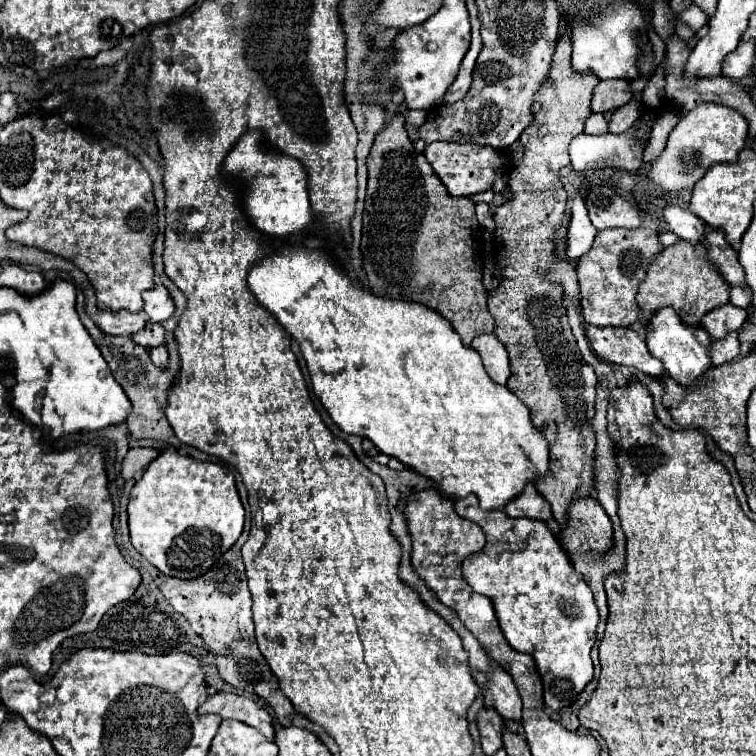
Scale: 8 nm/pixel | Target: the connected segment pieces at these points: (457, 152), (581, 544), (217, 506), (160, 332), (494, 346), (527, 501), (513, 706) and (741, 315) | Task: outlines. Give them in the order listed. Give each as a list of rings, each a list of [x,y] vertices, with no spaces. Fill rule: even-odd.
[[[433,142],[425,150],[427,162],[433,166],[435,174],[441,178],[445,188],[449,190],[451,196],[471,196],[477,192],[491,190],[491,184],[495,176],[501,170],[511,168],[511,156],[503,150],[491,150],[487,146],[479,144],[449,144],[449,142]]]
[[[585,498],[575,504],[571,504],[571,518],[567,522],[567,528],[561,530],[561,542],[567,552],[609,552],[613,546],[613,528],[611,520],[601,508],[601,504],[595,498]]]
[[[163,450],[145,470],[143,478],[133,486],[129,496],[129,530],[135,550],[145,556],[163,574],[177,578],[203,576],[241,536],[245,510],[235,488],[233,472],[217,462],[199,462],[181,456],[175,450]]]
[[[147,322],[147,328],[143,328],[143,332],[135,332],[135,336],[131,336],[131,340],[135,340],[137,344],[141,344],[145,348],[163,346],[165,344],[165,330],[161,324]]]
[[[481,334],[473,340],[471,348],[479,352],[489,378],[497,384],[507,384],[509,356],[507,356],[507,350],[503,348],[503,344],[499,344],[499,340],[493,334]]]
[[[529,484],[521,496],[515,498],[515,504],[505,506],[505,514],[511,518],[531,518],[531,520],[551,520],[551,506],[543,496],[535,490],[533,484]]]
[[[493,664],[493,670],[487,672],[487,676],[489,688],[485,692],[485,706],[497,710],[501,718],[515,720],[521,724],[521,698],[511,676],[497,664]]]
[[[727,302],[725,306],[719,306],[707,312],[701,320],[701,326],[711,336],[711,340],[719,340],[719,338],[725,338],[729,332],[741,330],[745,320],[747,320],[747,312]]]

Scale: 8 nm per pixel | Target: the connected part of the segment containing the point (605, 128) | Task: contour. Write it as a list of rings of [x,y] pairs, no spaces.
[[[591,114],[585,122],[585,134],[605,134],[609,132],[609,124],[603,114]]]

